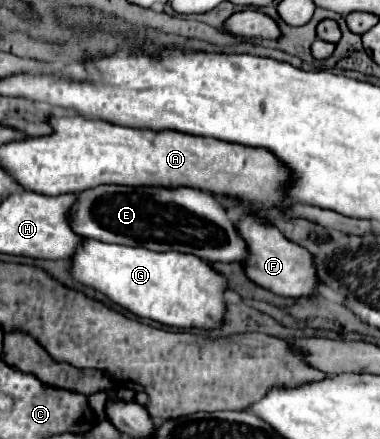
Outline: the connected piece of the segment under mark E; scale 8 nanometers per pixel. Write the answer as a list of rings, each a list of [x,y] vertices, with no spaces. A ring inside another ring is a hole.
[[[98,185],[94,189],[78,191],[74,201],[70,227],[80,237],[98,239],[118,245],[140,245],[152,251],[180,251],[192,253],[204,261],[242,261],[246,257],[246,243],[238,237],[234,223],[228,219],[224,207],[206,191],[192,187],[124,187]]]

